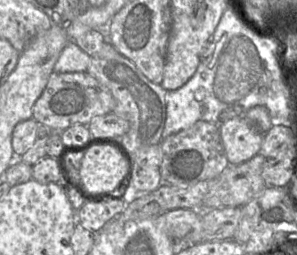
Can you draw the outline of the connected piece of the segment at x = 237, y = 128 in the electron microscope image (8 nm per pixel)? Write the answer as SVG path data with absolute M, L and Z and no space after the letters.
M245 116L222 123L219 132L230 165L239 165L259 154L265 134Z

